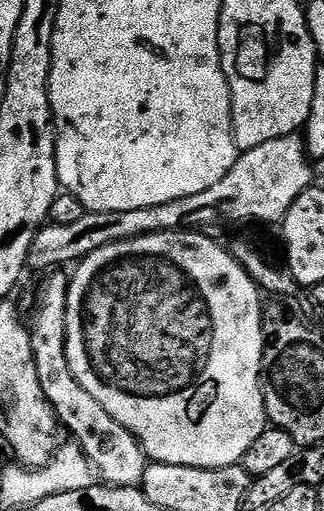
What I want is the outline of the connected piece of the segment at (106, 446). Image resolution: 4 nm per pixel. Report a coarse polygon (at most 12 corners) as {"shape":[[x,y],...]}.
{"shape":[[51,272],[29,318],[41,388],[62,429],[108,486],[149,465],[133,432],[67,359],[71,283]]}

